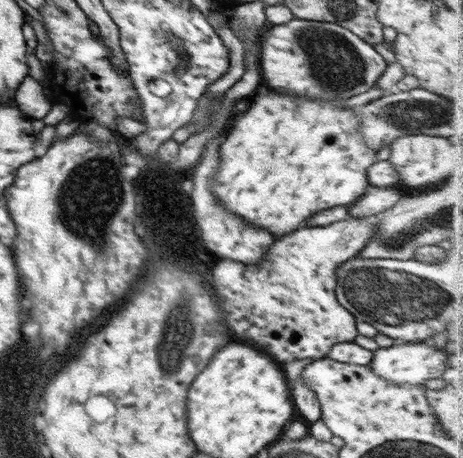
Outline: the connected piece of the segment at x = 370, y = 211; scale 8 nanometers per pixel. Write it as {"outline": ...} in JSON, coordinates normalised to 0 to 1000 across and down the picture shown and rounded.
{"outline":[[[806,408],[752,456],[752,469],[773,476],[814,474],[823,463],[849,452],[868,430],[866,419],[853,408]]]}

